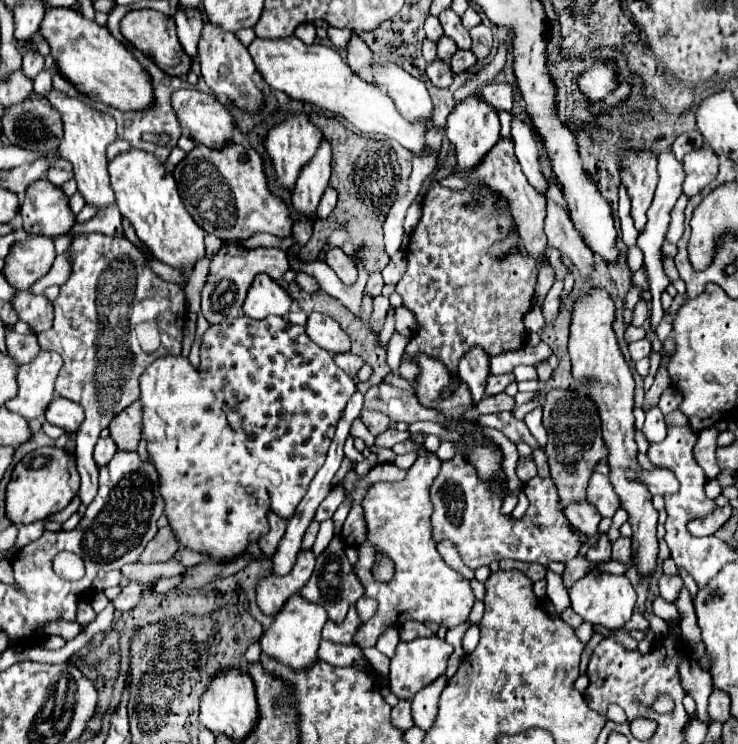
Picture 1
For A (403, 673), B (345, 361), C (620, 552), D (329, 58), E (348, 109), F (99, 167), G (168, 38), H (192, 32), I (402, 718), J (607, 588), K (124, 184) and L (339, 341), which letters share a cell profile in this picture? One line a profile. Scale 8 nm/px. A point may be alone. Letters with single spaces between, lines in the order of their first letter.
A
B
C
D E
F
G
H
I
J
K
L

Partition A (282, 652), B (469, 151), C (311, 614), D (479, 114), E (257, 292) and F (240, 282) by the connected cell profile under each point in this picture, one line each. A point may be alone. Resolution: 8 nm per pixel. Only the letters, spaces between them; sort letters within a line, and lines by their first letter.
A C
B D
E
F

